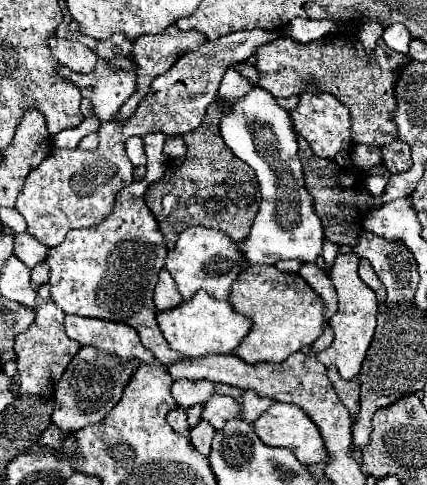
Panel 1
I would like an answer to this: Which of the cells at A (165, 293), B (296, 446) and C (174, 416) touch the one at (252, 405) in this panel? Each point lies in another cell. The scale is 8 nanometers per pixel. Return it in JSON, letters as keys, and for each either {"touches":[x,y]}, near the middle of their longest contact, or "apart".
{"A":"apart","B":{"touches":[263,412]},"C":"apart"}

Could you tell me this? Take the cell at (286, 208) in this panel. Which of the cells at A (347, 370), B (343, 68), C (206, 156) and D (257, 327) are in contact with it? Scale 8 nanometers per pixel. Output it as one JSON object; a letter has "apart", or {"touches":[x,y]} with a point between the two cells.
{"A":{"touches":[332,265]},"B":{"touches":[267,90]},"C":{"touches":[244,162]},"D":{"touches":[261,264]}}

